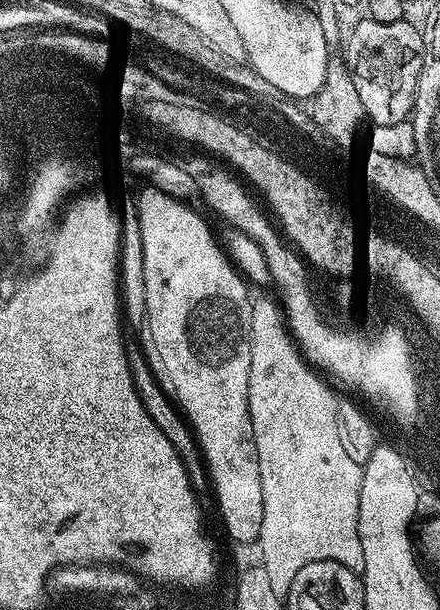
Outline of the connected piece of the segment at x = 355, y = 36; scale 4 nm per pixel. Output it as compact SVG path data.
M362 19L351 29L347 37L345 60L361 95L361 103L367 112L367 121L375 125L392 125L408 120L415 105L415 92L423 77L423 35L407 19L397 23L377 23Z

